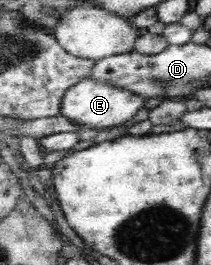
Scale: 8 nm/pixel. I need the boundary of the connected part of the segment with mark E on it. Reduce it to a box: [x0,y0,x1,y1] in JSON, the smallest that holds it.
[60,77,144,130]

